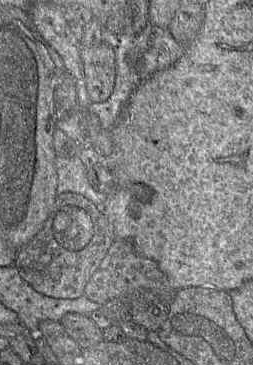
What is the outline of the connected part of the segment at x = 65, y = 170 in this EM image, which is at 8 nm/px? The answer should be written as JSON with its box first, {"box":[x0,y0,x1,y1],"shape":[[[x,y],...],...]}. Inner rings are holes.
{"box":[55,156,107,207],"shape":[[[56,156],[55,167],[58,175],[57,196],[65,192],[78,193],[97,207],[104,204],[107,194],[93,188],[87,177],[87,167],[78,156]]]}

